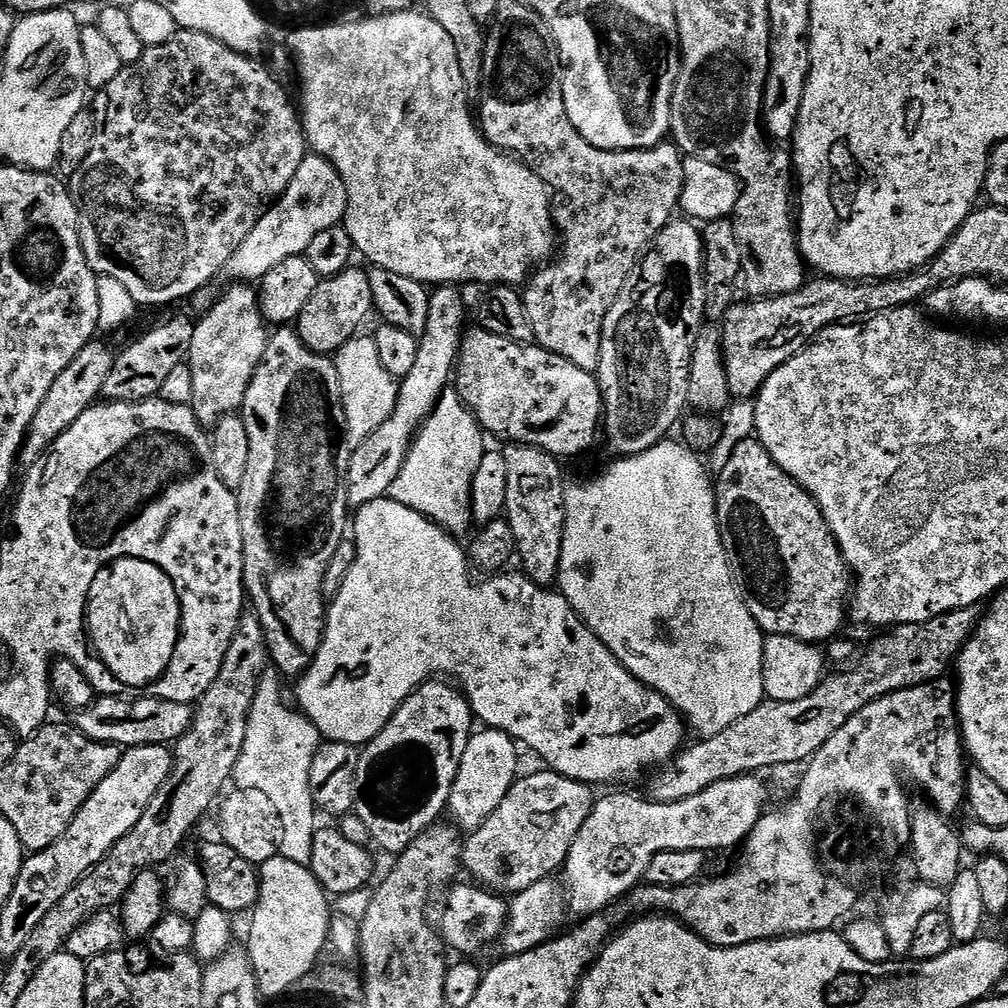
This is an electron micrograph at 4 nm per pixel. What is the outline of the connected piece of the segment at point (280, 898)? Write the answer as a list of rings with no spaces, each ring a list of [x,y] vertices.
[[[279,854],[270,858],[270,860],[264,862],[262,865],[259,865],[258,871],[260,873],[259,900],[253,908],[250,916],[250,919],[252,920],[250,922],[250,934],[248,936],[248,942],[246,942],[246,949],[251,958],[252,968],[258,980],[259,991],[263,997],[268,999],[268,997],[274,998],[284,992],[287,993],[292,988],[294,983],[300,980],[304,974],[315,967],[320,958],[318,956],[321,954],[323,948],[325,950],[328,944],[328,932],[330,930],[332,906],[328,901],[328,895],[324,888],[317,882],[317,879],[312,876],[311,869],[303,866],[302,864],[300,866],[296,861],[290,860],[288,857],[286,857],[285,854]]]

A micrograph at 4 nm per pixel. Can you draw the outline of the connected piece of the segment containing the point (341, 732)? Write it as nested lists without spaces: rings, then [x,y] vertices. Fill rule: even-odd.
[[[391,498],[363,504],[355,513],[354,532],[355,528],[356,561],[344,581],[335,589],[336,597],[333,600],[331,597],[327,605],[324,640],[316,652],[315,659],[299,677],[300,685],[296,688],[295,703],[299,711],[314,722],[321,737],[327,741],[333,744],[367,746],[385,728],[393,714],[404,705],[404,699],[412,695],[421,684],[433,678],[451,678],[468,697],[472,715],[483,727],[497,728],[499,732],[505,732],[525,749],[533,748],[553,772],[558,772],[568,779],[580,780],[584,784],[616,786],[619,785],[616,784],[619,780],[636,780],[643,774],[644,768],[650,767],[651,764],[667,765],[668,761],[685,747],[686,721],[679,710],[665,696],[648,688],[642,681],[636,679],[634,674],[630,674],[630,670],[626,670],[626,666],[618,662],[615,654],[584,625],[584,619],[573,610],[570,602],[559,591],[534,583],[520,570],[515,570],[516,572],[505,570],[487,578],[480,578],[484,580],[475,580],[472,577],[474,568],[470,563],[469,553],[465,545],[464,548],[460,545],[463,543],[457,537],[444,531],[440,525],[422,513],[402,506],[402,502]]]

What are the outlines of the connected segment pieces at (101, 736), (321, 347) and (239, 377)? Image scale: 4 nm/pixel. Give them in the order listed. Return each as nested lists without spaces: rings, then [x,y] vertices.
[[[101,695],[77,716],[80,717],[74,720],[74,724],[81,734],[88,736],[91,740],[97,740],[103,744],[115,744],[117,748],[127,750],[151,744],[175,745],[176,741],[181,740],[190,730],[194,708],[192,704],[170,702],[163,700],[160,696],[125,698]]]
[[[349,266],[346,271],[321,279],[316,293],[306,302],[306,310],[302,310],[300,319],[294,327],[299,332],[302,342],[310,350],[321,354],[335,354],[341,351],[344,343],[353,339],[361,331],[364,319],[373,315],[372,291],[370,278],[365,269]]]
[[[236,282],[224,293],[219,293],[212,307],[203,313],[201,320],[195,321],[194,338],[190,338],[187,364],[194,377],[194,398],[190,407],[205,426],[215,426],[223,416],[239,413],[244,407],[246,390],[250,390],[250,382],[262,363],[262,354],[266,354],[266,346],[270,335],[266,327],[264,315],[260,312],[260,297],[257,289],[248,282]]]

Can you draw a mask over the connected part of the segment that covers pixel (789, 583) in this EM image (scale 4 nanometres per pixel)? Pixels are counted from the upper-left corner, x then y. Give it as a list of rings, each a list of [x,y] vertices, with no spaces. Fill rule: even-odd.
[[[756,438],[738,443],[726,470],[715,477],[714,487],[716,521],[720,524],[720,537],[732,566],[732,575],[747,593],[744,601],[761,632],[768,636],[786,635],[814,645],[822,640],[831,641],[839,633],[836,631],[845,627],[844,607],[850,604],[850,569],[820,504],[798,481],[778,467]]]

